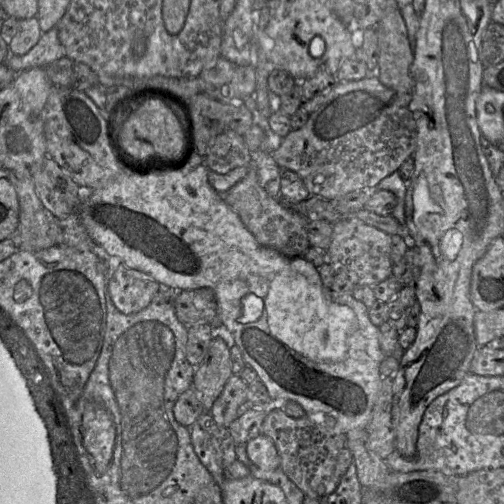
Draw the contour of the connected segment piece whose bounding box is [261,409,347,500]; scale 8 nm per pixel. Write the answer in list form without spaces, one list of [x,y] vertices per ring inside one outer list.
[[[282,409],[267,411],[261,434],[274,443],[280,457],[281,470],[305,496],[320,500],[337,488],[341,477],[336,475],[335,465],[340,451],[346,447],[346,434],[321,427],[305,415],[292,418]]]

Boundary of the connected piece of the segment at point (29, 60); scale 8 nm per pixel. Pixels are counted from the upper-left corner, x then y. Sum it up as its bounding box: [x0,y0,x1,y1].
[4,27,66,73]

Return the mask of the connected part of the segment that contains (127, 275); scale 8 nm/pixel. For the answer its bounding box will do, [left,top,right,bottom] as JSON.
[108,263,161,315]

